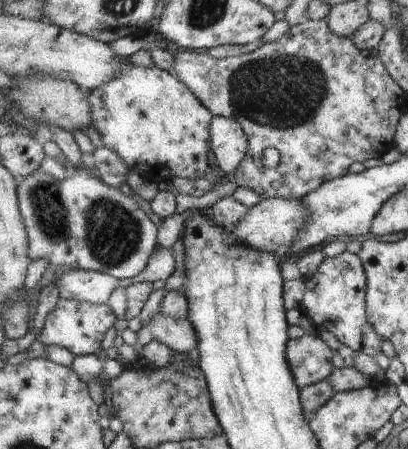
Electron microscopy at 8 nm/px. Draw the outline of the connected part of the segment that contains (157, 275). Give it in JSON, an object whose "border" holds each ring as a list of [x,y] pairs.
{"border":[[[158,246],[151,259],[149,265],[145,267],[145,271],[135,275],[133,279],[119,279],[119,288],[124,290],[133,284],[153,283],[155,281],[165,281],[169,279],[177,269],[177,261],[173,257],[173,252],[167,247]]]}

